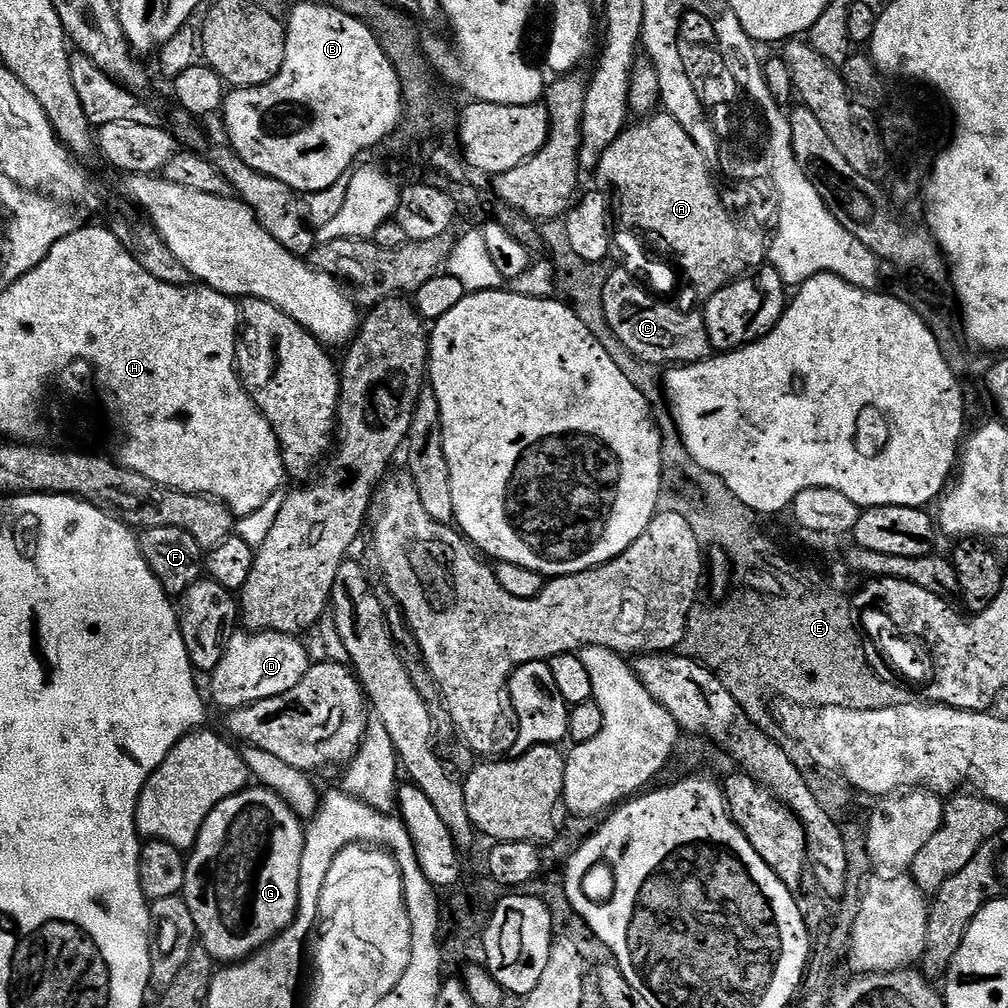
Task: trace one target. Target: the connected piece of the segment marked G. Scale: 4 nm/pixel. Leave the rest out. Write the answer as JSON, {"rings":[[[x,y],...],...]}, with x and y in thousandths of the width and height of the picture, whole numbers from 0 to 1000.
{"rings":[[[265,780],[243,782],[242,785],[220,795],[204,812],[198,829],[194,833],[194,840],[189,842],[188,848],[186,850],[187,862],[185,863],[185,875],[181,888],[185,899],[188,899],[188,907],[192,907],[192,919],[194,920],[197,939],[204,941],[211,953],[222,958],[229,958],[239,952],[244,952],[246,949],[254,947],[258,941],[265,940],[278,926],[288,920],[291,913],[295,912],[294,900],[298,897],[298,868],[300,868],[298,856],[300,855],[300,847],[304,843],[304,837],[302,837],[304,821],[303,818],[301,821],[298,817],[301,817],[299,811],[295,810],[293,804],[275,786],[270,785]]]}

